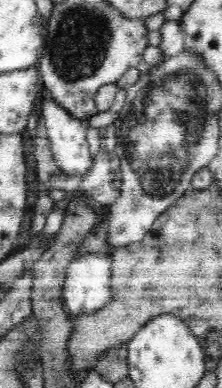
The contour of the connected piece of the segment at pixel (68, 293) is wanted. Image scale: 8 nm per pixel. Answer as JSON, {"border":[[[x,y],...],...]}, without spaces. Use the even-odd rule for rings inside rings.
{"border":[[[84,254],[72,259],[66,268],[66,277],[62,286],[62,298],[66,313],[72,318],[80,314],[90,314],[104,308],[116,296],[112,292],[112,257],[101,254]]]}

